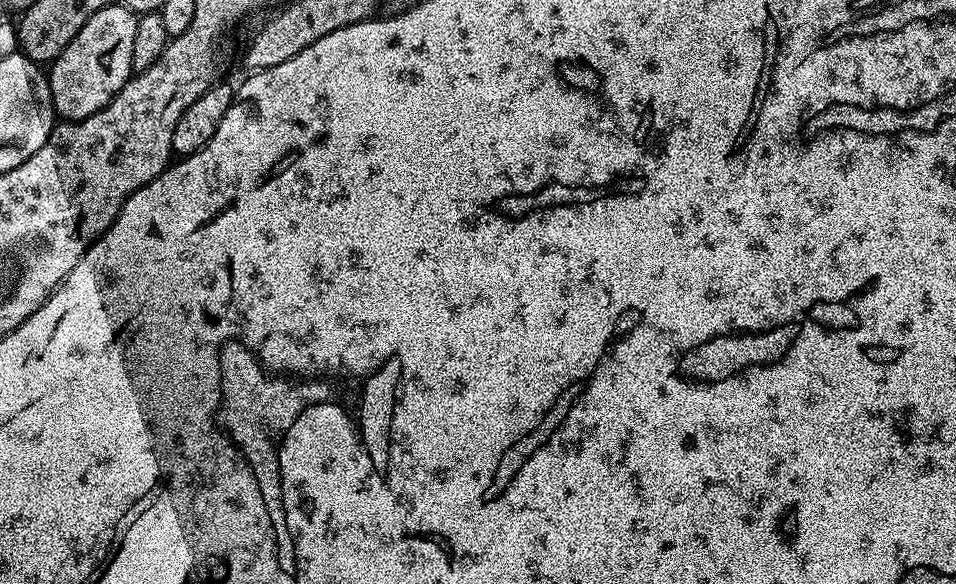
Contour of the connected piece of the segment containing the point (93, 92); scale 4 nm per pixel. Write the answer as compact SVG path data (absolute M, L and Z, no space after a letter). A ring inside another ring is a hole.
M114 2L90 17L62 54L51 61L47 78L57 117L75 122L102 110L122 90L124 83L132 79L130 57L137 19L137 13L125 8L123 3Z

